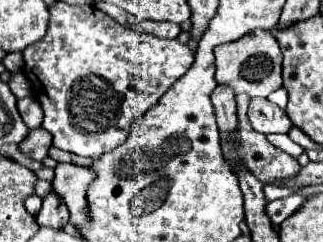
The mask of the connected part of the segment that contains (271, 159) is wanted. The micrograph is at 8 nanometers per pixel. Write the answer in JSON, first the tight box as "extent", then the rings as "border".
{"extent":[222,94,300,184],"border":[[[238,94],[236,102],[238,102],[238,118],[240,118],[238,138],[242,138],[242,142],[238,144],[238,150],[234,150],[234,154],[230,154],[230,150],[226,150],[226,142],[222,142],[222,152],[224,158],[228,158],[228,164],[232,166],[234,162],[242,162],[264,184],[274,182],[278,178],[294,176],[300,168],[298,160],[274,148],[264,134],[250,130],[250,122],[246,118],[250,98],[246,98],[246,94]]]}

